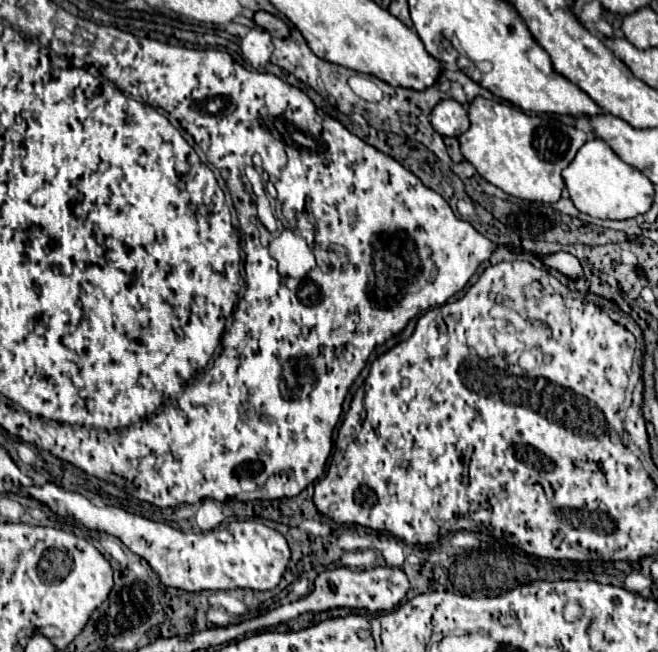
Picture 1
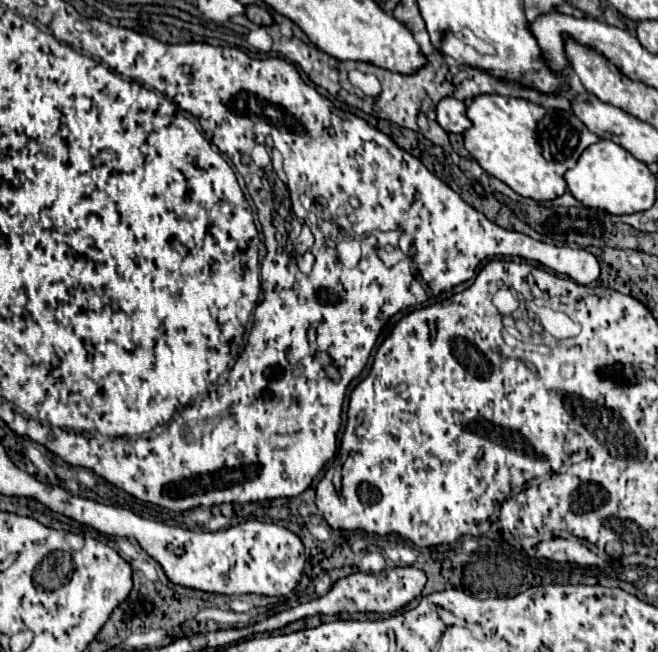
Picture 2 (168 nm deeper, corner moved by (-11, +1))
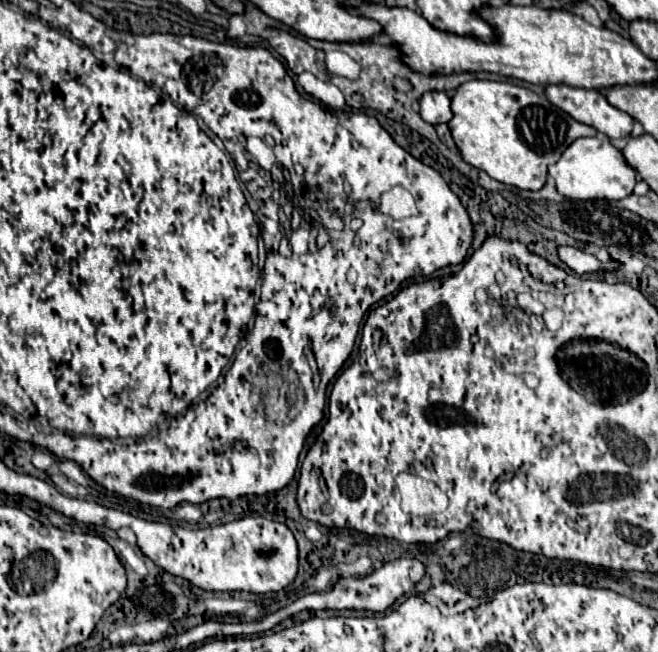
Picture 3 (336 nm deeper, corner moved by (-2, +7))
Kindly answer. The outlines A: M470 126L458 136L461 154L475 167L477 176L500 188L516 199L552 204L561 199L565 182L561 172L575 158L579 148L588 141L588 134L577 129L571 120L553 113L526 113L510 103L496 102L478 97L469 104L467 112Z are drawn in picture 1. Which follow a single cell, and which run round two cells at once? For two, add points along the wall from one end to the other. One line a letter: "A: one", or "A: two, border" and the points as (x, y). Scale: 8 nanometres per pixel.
A: one

